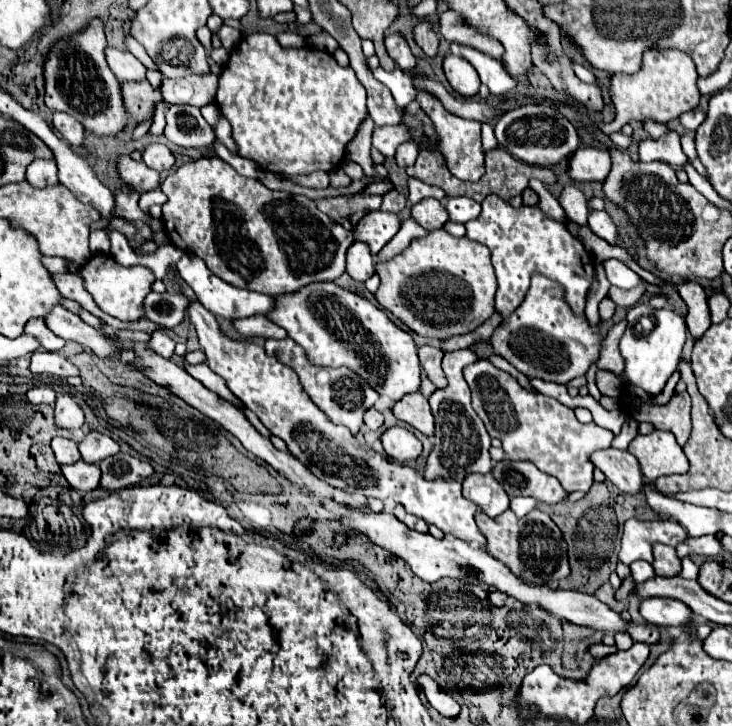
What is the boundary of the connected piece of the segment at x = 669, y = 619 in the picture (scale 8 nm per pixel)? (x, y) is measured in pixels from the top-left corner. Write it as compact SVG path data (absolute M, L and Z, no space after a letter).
M669 597L643 599L641 601L641 615L651 625L659 625L659 627L689 625L695 617L691 607L687 607L679 599L669 599Z

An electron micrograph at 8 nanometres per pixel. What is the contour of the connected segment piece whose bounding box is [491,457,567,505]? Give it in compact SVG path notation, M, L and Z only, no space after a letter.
M505 457L495 463L491 475L509 495L529 495L551 505L563 501L567 495L555 477L539 471L527 461L511 461Z

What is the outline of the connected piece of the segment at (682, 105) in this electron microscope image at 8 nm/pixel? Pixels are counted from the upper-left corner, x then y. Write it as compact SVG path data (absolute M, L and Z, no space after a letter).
M667 49L667 51L645 51L643 55L643 69L635 75L627 73L615 73L611 77L611 99L617 109L617 117L609 125L599 125L603 133L621 131L621 127L629 121L645 121L653 119L659 123L667 123L671 119L677 119L681 113L697 109L701 93L697 89L697 71L695 63L689 55Z

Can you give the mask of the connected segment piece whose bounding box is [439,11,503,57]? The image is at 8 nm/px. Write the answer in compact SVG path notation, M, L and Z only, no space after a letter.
M453 11L439 13L439 33L447 43L465 45L491 57L499 57L503 53L503 47L499 47L495 39L487 39L485 35L471 31L471 27L467 27L465 23L459 23L459 15L455 15Z

